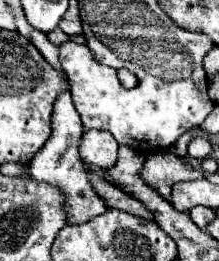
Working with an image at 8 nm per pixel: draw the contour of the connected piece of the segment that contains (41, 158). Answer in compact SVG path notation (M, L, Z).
M65 89L57 95L55 105L53 105L53 113L51 113L51 137L47 139L47 143L43 145L43 149L37 151L37 155L31 161L31 179L35 181L43 181L49 183L53 187L57 187L63 197L63 209L65 209L65 217L69 225L81 225L101 213L107 211L105 203L95 195L95 191L89 185L89 179L85 175L85 163L79 157L79 137L83 133L83 123L75 111L75 105L71 101L71 93Z

